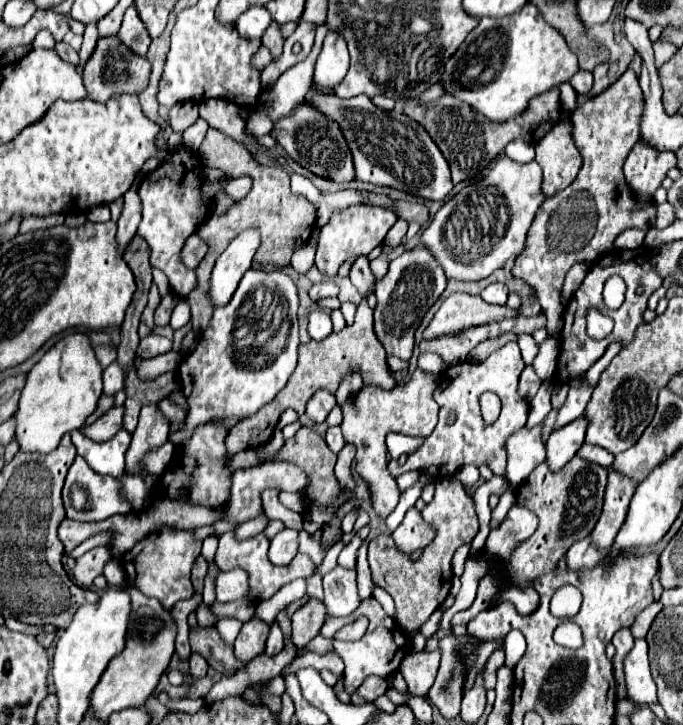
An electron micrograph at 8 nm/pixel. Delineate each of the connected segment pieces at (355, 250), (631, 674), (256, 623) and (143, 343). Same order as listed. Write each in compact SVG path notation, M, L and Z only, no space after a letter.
M348 206L342 212L334 212L332 218L328 220L328 224L322 226L322 234L320 234L320 242L318 242L318 250L316 250L316 266L322 274L328 276L336 276L338 268L350 258L350 256L358 256L358 254L368 254L372 252L378 244L384 242L386 232L390 230L390 226L396 222L396 214L380 208L380 206Z
M638 638L634 642L634 648L624 660L624 672L626 672L626 696L636 704L654 706L658 702L658 694L650 674L648 646L644 638Z
M250 618L242 624L236 640L234 640L234 652L240 662L248 662L254 656L264 652L264 642L268 638L270 626L260 618Z
M148 334L146 338L140 340L140 346L138 346L136 352L142 358L150 358L150 356L156 356L156 354L162 354L162 352L168 352L168 350L172 350L172 340L158 336L158 334Z

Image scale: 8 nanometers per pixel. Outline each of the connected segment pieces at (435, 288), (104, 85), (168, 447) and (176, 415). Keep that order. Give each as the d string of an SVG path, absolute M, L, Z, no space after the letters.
M424 248L406 250L402 256L390 262L388 274L376 284L374 290L378 298L378 304L374 308L374 332L388 356L410 360L414 346L414 332L420 320L424 318L426 310L438 300L444 288L446 288L444 270Z
M116 36L100 38L92 58L84 66L84 86L90 100L108 102L108 98L116 98L122 94L140 94L148 86L150 78L150 62L134 52L130 52L124 44L116 40Z
M166 442L166 444L162 444L160 448L152 450L152 452L144 458L144 466L146 466L146 470L148 470L150 474L158 474L158 476L162 476L164 470L168 468L172 456L174 456L174 450L176 450L176 448L174 448L172 442Z
M164 398L164 400L160 400L160 402L158 402L158 406L160 406L160 410L168 416L170 424L183 422L187 416L187 411L182 410L182 408L178 408L178 406L174 406L174 404L168 404L168 400L166 400L166 398Z

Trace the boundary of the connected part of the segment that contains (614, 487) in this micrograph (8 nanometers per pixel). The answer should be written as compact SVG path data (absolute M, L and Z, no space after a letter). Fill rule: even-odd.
M608 472L608 486L606 486L602 514L600 514L596 528L590 534L592 540L596 540L596 544L600 544L600 548L612 546L614 536L618 534L618 530L626 518L628 504L630 504L634 490L636 490L636 486L630 478L626 478L618 472Z

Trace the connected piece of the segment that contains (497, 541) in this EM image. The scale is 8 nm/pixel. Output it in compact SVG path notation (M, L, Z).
M510 508L504 522L494 528L486 540L486 552L494 558L504 560L520 540L526 540L534 534L538 518L526 508Z

